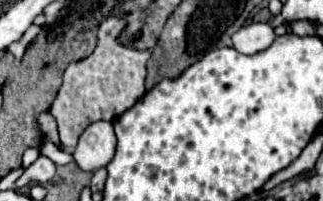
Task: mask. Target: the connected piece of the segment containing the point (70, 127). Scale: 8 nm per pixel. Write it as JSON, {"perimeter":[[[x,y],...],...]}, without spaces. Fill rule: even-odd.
{"perimeter":[[[122,16],[108,18],[98,28],[98,46],[92,56],[68,64],[64,72],[64,84],[50,108],[50,114],[58,122],[60,142],[66,148],[74,148],[86,126],[98,120],[114,120],[128,108],[132,108],[146,92],[146,62],[150,52],[136,52],[118,44],[118,34],[124,28]]]}

